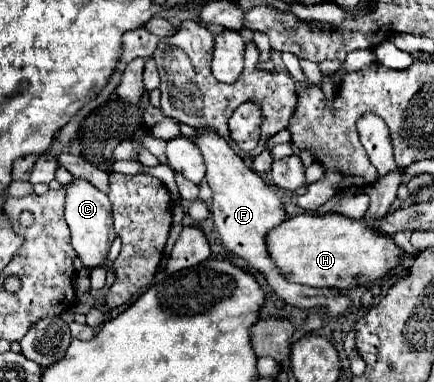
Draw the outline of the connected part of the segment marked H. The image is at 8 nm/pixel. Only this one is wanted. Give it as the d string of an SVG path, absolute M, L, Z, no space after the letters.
M300 214L284 220L270 230L266 240L268 250L284 278L312 288L350 290L368 282L380 280L400 266L404 250L396 246L394 238L382 234L362 220L340 214Z

